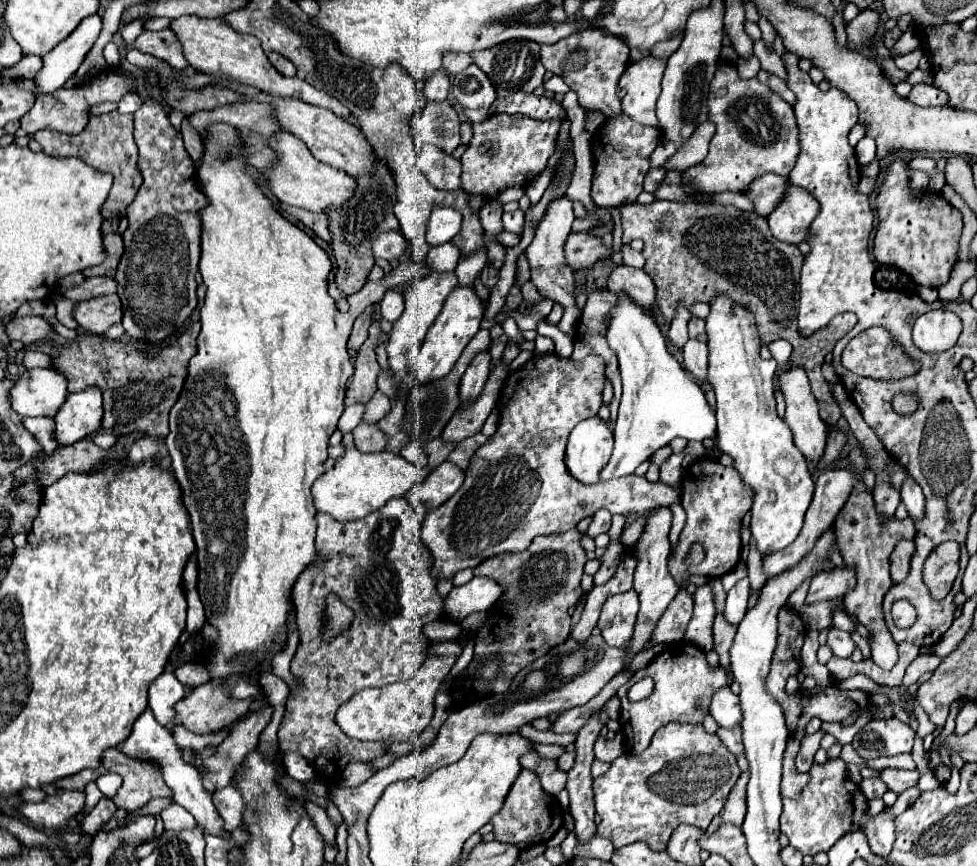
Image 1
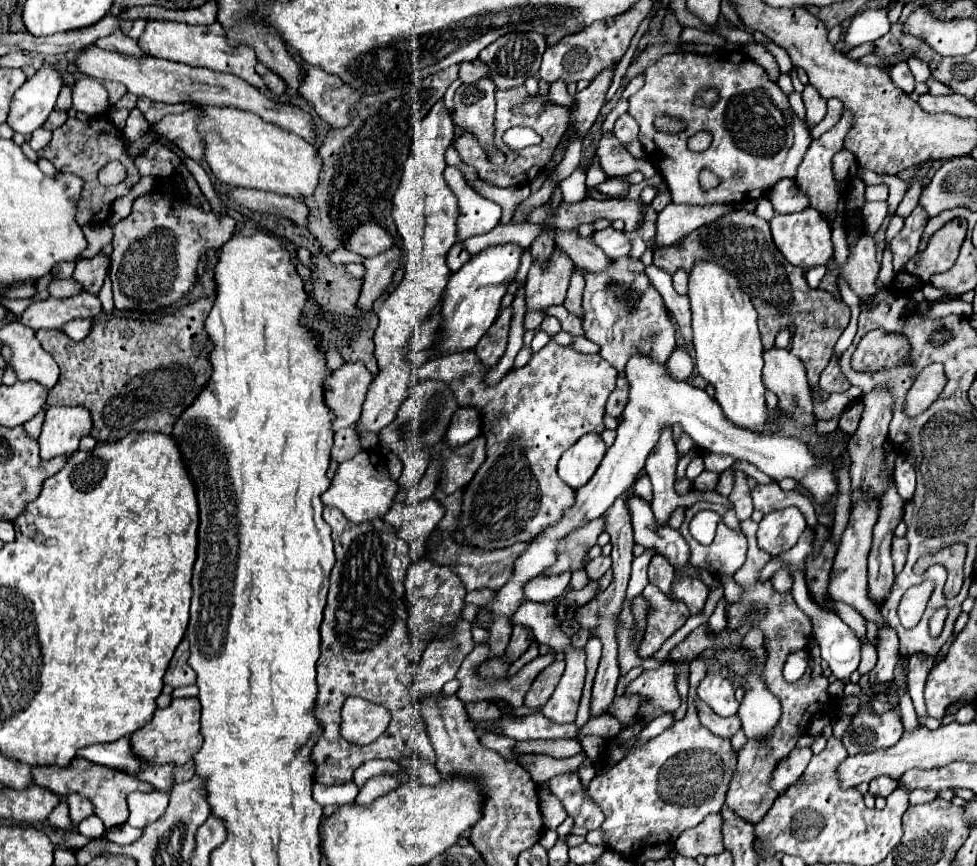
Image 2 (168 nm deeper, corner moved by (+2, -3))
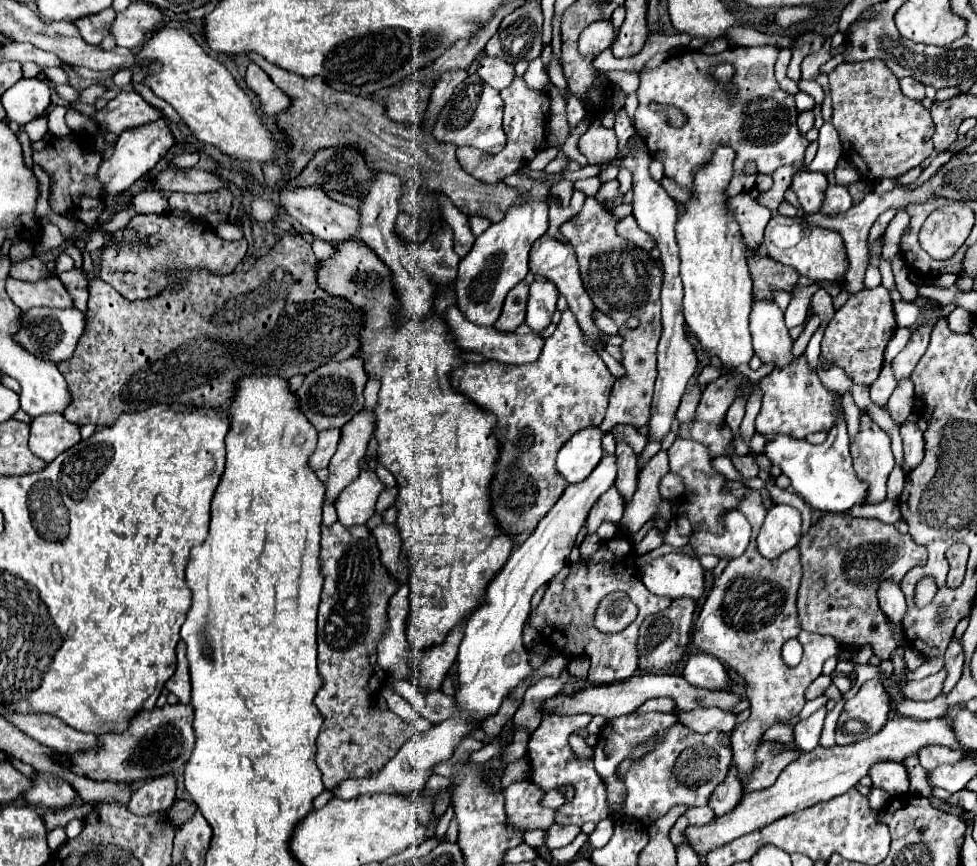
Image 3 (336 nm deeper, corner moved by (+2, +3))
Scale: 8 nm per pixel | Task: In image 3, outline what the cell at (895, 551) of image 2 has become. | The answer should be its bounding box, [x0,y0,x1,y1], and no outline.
[797,514,923,660]

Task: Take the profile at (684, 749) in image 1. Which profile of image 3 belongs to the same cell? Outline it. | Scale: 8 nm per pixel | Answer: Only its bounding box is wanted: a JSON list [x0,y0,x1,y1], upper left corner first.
[615,722,733,830]

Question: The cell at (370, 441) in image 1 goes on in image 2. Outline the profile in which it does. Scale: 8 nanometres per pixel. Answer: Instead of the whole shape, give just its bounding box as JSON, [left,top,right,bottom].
[331,428,361,464]

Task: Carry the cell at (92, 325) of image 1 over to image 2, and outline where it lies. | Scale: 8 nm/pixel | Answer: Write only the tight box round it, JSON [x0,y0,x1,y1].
[19,292,101,330]

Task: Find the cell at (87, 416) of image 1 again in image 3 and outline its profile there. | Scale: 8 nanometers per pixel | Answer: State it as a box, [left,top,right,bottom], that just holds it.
[29,414,79,462]

